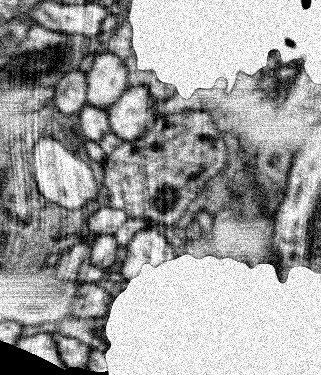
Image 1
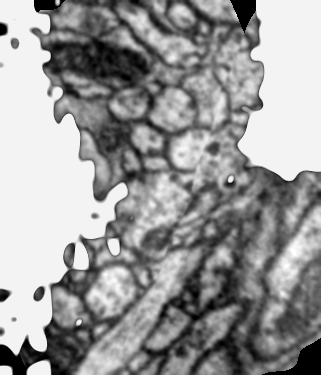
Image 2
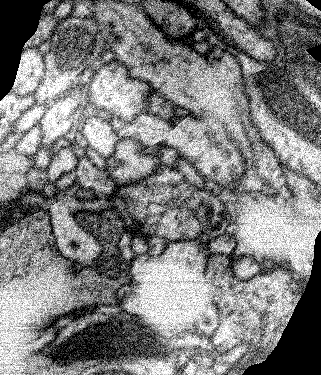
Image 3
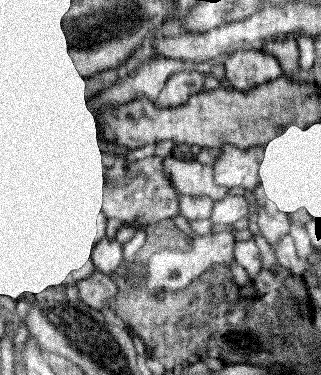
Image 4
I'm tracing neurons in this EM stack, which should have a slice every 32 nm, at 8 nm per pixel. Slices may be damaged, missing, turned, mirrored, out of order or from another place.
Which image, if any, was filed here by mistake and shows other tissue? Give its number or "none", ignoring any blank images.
none

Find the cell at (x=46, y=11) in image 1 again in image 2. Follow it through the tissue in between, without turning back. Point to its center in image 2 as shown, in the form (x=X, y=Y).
(x=171, y=49)

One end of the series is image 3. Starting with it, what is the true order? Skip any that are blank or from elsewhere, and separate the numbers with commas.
3, 4, 2, 1

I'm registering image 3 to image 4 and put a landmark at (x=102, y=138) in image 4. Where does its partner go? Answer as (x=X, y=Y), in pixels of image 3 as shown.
(x=222, y=178)

